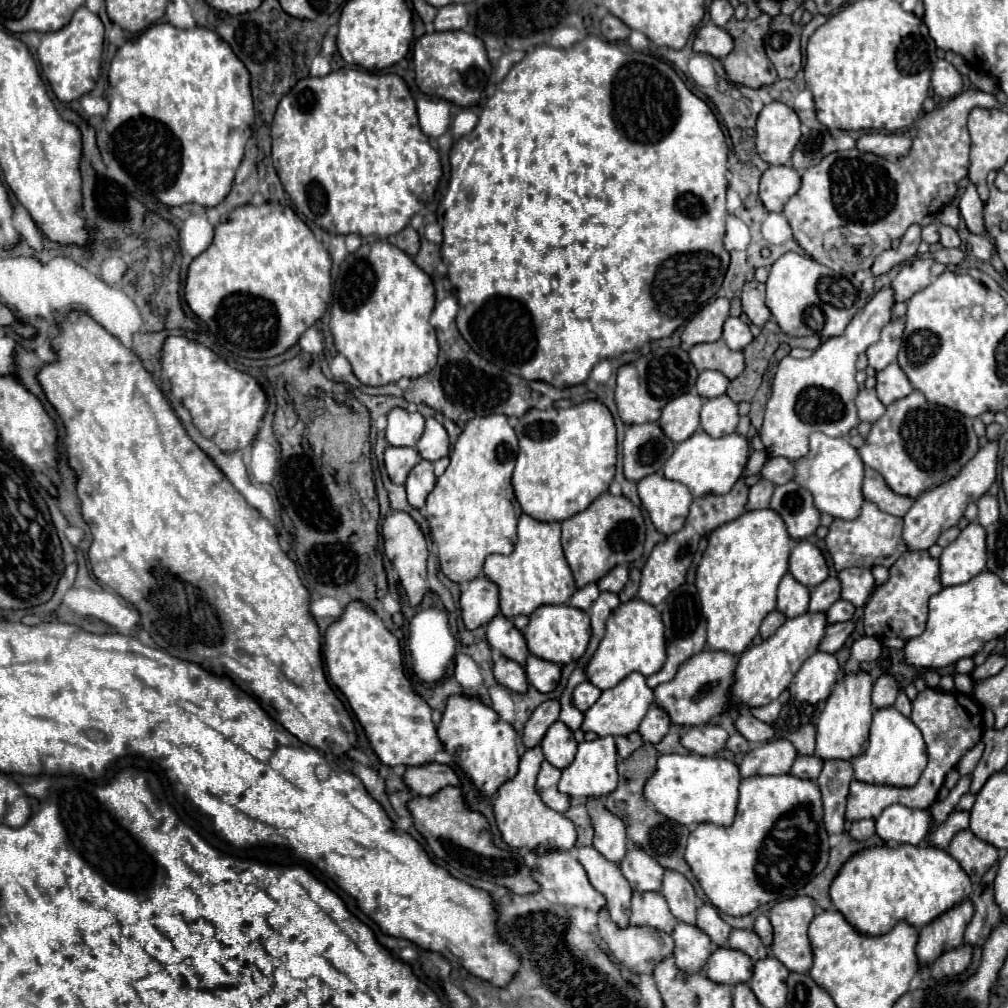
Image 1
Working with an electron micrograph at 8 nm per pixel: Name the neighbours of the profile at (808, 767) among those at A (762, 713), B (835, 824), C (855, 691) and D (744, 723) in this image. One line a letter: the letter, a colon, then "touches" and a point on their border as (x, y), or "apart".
A: apart
B: touches (820, 771)
C: touches (819, 756)
D: apart

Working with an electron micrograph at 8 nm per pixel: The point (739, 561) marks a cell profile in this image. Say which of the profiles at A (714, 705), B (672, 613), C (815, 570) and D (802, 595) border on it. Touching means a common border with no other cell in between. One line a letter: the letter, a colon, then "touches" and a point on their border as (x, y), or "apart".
A: touches (723, 650)
B: touches (702, 613)
C: touches (789, 556)
D: touches (777, 588)

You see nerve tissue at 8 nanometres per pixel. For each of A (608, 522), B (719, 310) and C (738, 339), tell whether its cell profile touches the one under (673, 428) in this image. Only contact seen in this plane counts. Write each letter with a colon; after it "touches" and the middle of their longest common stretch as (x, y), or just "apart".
A: apart
B: apart
C: apart

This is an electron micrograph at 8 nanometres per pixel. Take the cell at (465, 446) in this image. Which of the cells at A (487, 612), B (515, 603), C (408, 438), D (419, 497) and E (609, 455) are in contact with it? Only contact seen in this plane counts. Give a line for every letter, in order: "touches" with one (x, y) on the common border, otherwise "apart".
A: touches (473, 578)
B: touches (504, 553)
C: apart
D: touches (429, 493)
E: touches (514, 467)

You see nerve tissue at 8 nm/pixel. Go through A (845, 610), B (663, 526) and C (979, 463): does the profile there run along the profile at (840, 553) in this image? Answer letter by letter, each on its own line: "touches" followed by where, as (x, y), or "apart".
A: apart
B: apart
C: touches (901, 535)

